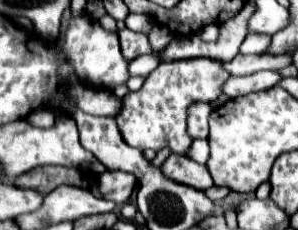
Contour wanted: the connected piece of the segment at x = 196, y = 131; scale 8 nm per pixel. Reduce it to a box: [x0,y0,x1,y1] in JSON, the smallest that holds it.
[189,103,213,139]

